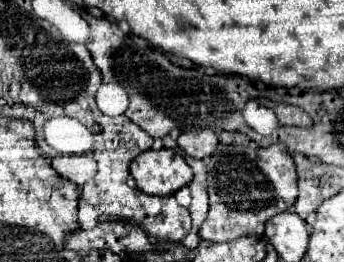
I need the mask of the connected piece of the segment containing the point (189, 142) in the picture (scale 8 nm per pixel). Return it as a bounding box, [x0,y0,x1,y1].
[177,128,219,160]

